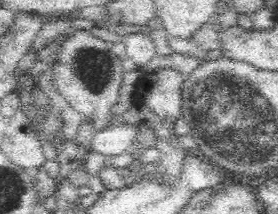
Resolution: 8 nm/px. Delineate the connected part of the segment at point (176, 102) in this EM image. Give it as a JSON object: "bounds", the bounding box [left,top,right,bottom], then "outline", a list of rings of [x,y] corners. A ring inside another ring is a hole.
{"bounds":[144,68,188,129],"outline":[[[167,68],[149,75],[144,102],[160,115],[162,125],[169,129],[182,118],[182,87],[187,78],[188,75],[179,73],[177,69]]]}

